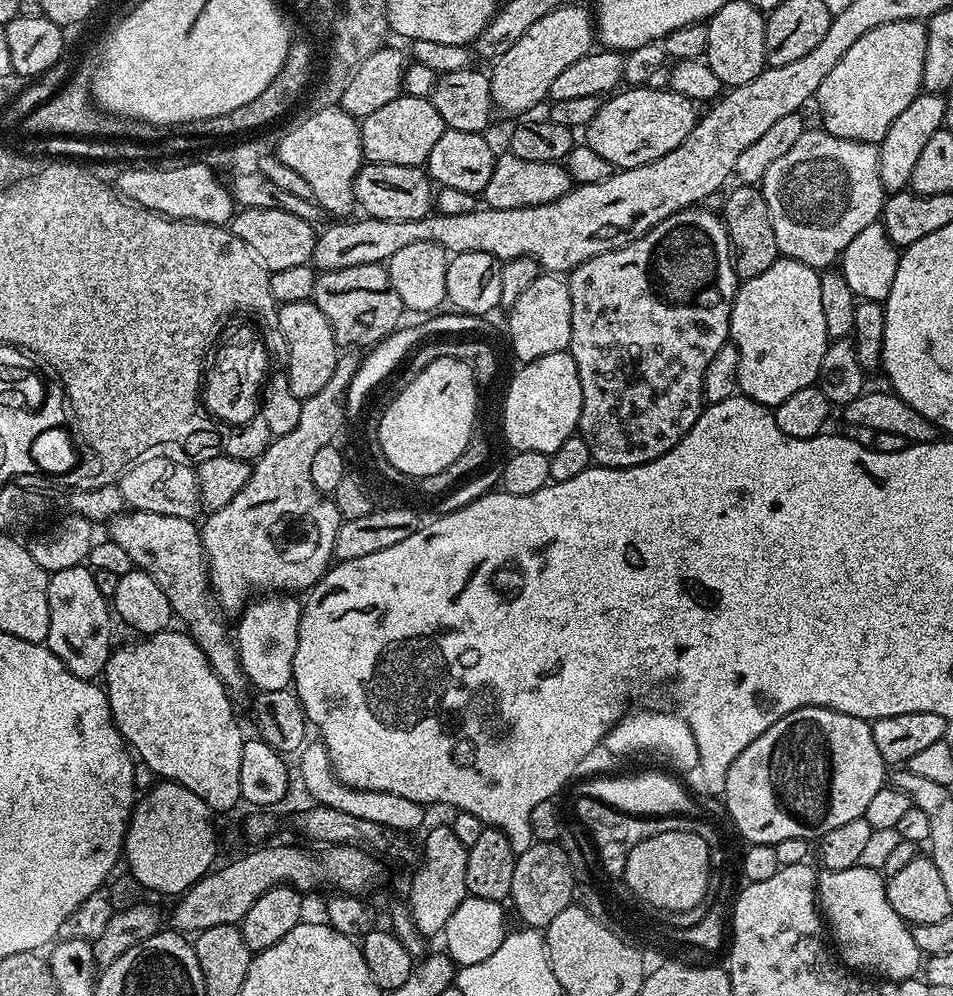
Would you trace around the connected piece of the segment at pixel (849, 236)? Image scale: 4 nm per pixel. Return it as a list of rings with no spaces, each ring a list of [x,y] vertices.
[[[823,130],[804,131],[787,154],[782,154],[782,158],[778,158],[778,162],[773,162],[770,170],[766,170],[762,191],[766,210],[770,214],[770,226],[774,230],[777,253],[817,270],[831,269],[846,246],[850,246],[850,241],[866,230],[866,226],[879,221],[886,199],[882,178],[878,178],[877,145],[843,140]]]

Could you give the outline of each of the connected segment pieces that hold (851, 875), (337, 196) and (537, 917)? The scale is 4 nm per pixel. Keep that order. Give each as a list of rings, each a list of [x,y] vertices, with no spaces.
[[[857,866],[833,872],[821,871],[816,882],[816,899],[830,936],[832,932],[835,951],[849,968],[885,980],[910,980],[921,971],[922,954],[918,946],[914,946],[911,927],[896,913],[894,906],[890,906],[885,877],[877,869]]]
[[[337,106],[335,108],[316,108],[301,124],[296,124],[274,148],[274,154],[286,166],[298,170],[306,182],[310,182],[312,199],[332,218],[344,218],[354,208],[352,179],[365,163],[360,137],[360,120]]]
[[[533,842],[525,853],[516,857],[510,904],[516,907],[516,912],[524,923],[521,925],[529,929],[547,928],[550,922],[554,922],[557,914],[562,914],[562,910],[573,903],[572,891],[578,880],[577,877],[572,877],[572,864],[560,846],[556,842]]]

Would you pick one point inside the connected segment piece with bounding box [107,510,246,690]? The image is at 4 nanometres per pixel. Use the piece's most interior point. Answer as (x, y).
(169, 549)

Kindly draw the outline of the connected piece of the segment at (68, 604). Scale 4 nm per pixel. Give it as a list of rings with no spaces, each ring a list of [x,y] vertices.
[[[81,563],[49,575],[50,630],[46,643],[48,649],[64,663],[66,670],[70,670],[70,674],[95,681],[103,673],[108,655],[114,647],[114,616],[109,601],[98,591],[92,573],[91,568]]]

